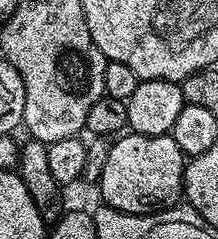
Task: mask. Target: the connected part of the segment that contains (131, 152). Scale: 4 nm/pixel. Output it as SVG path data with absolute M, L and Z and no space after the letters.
M119 134L110 143L104 173L96 184L97 190L102 190L101 202L129 215L154 215L169 207L179 206L184 195L182 178L187 162L187 156L182 154L180 145L176 145L173 134Z

